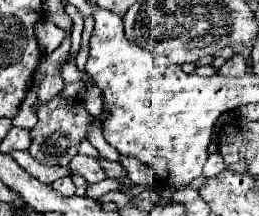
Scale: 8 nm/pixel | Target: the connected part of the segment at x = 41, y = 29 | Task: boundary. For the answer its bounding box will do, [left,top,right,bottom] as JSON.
[35,20,65,54]

